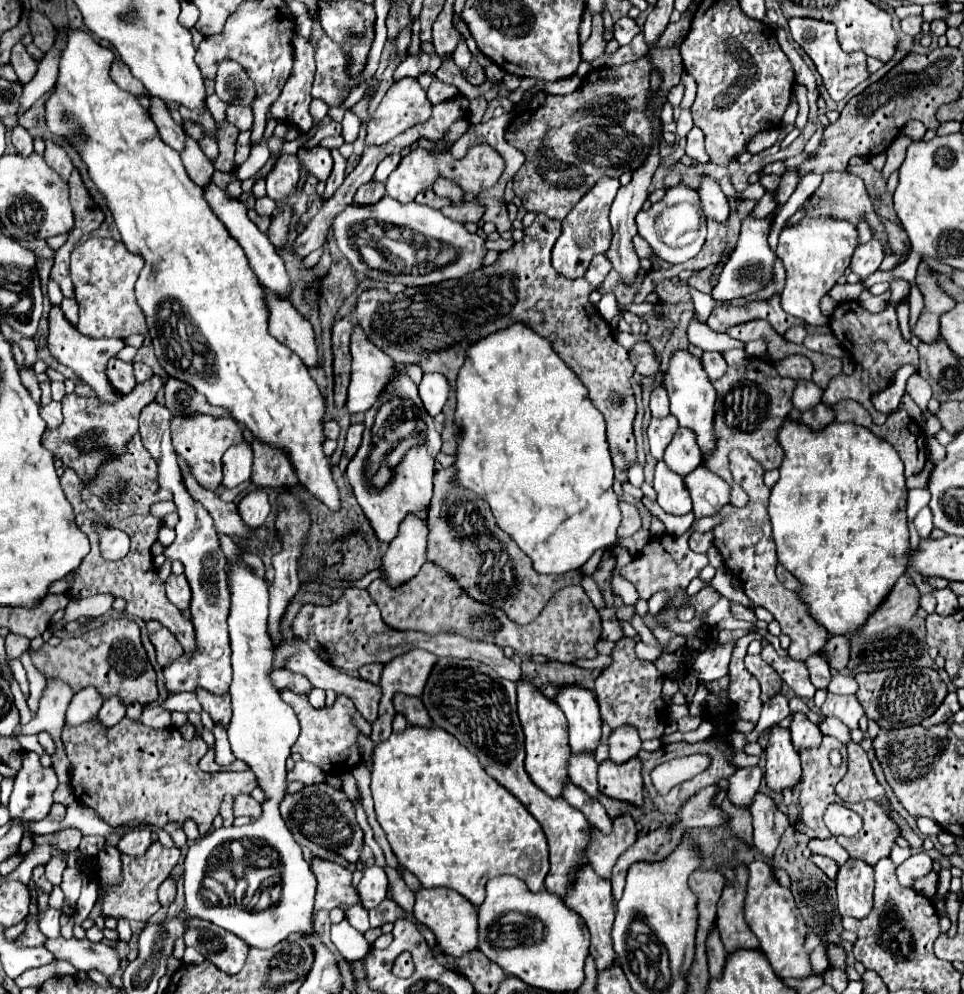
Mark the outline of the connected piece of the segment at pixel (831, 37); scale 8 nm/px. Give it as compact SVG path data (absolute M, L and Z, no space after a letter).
M792 18L790 20L790 32L792 38L804 48L804 52L812 58L812 62L816 64L816 70L822 76L822 82L828 90L828 94L832 96L832 100L840 102L846 98L846 94L856 88L860 82L868 80L870 72L866 68L866 56L856 56L856 54L848 54L840 48L838 38L836 38L836 26L830 22L822 22L822 20L814 20L814 18Z

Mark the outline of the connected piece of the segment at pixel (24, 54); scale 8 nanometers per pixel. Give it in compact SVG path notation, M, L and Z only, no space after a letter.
M18 42L14 48L12 48L12 58L10 58L10 66L16 70L18 78L22 84L30 82L38 70L38 62L28 54L26 46L22 42Z

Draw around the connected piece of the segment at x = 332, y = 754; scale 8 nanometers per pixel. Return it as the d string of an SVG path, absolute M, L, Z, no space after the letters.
M282 690L280 696L286 704L290 704L294 708L294 712L300 720L302 732L300 732L300 738L296 740L296 752L302 756L304 762L310 762L310 764L322 768L324 772L334 772L334 774L352 770L354 766L360 764L360 760L362 760L360 750L358 750L360 730L352 722L356 706L350 702L350 698L337 696L333 706L315 709L310 706L308 698L302 694Z

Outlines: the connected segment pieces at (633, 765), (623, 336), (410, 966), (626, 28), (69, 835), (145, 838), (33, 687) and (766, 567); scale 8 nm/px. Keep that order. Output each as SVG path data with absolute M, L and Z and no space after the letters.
M632 758L624 764L614 764L606 760L598 766L600 792L608 798L632 804L636 808L644 806L644 784L642 784L642 762Z
M618 331L615 335L616 341L629 351L637 342L648 342L647 336L643 334L633 335Z
M406 952L400 954L400 956L396 958L396 962L394 962L392 972L394 972L396 976L402 976L402 978L412 976L412 974L414 974L414 962L412 962L412 956L406 954Z
M628 16L614 22L614 38L618 40L618 44L630 44L638 32L640 32L640 28L638 28L636 20L632 20Z
M64 828L64 830L58 830L54 834L44 834L44 836L32 834L34 844L56 844L62 852L78 850L80 840L82 840L82 832L76 828Z
M134 830L130 834L126 834L120 844L118 844L118 850L122 854L128 854L128 856L140 856L148 850L148 846L152 844L150 840L150 830Z
M24 652L20 656L22 664L24 664L24 670L28 674L28 682L30 682L30 696L28 696L28 706L32 712L38 710L38 702L42 698L42 692L44 692L44 686L46 686L46 678L36 670L36 666L32 664L32 658L28 652Z
M732 450L730 452L730 472L732 478L748 492L750 502L744 508L736 506L724 506L718 516L724 516L726 520L714 528L716 534L716 548L724 558L726 568L740 578L744 584L744 594L750 598L748 608L754 610L758 606L766 608L772 612L774 620L780 624L782 634L790 636L790 658L794 660L806 660L808 656L816 654L824 644L826 644L826 630L820 628L806 612L806 606L800 602L800 598L786 590L778 578L776 578L776 546L774 546L774 536L772 536L772 526L770 526L770 516L768 516L768 498L770 490L764 486L762 476L764 468L760 462L756 462L746 450Z

